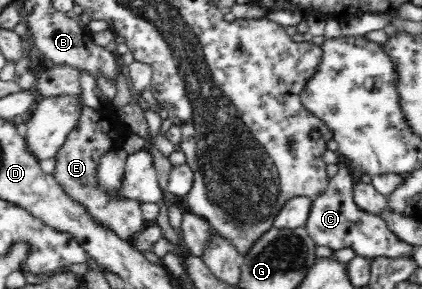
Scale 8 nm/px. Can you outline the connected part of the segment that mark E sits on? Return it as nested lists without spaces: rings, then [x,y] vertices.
[[[85,107],[81,109],[81,117],[78,117],[74,122],[73,129],[69,131],[69,135],[66,136],[65,143],[58,150],[55,157],[55,169],[53,169],[53,180],[57,181],[57,184],[61,186],[61,191],[65,192],[65,195],[69,196],[69,199],[81,204],[83,210],[89,219],[93,220],[93,223],[98,227],[103,227],[106,231],[113,233],[113,235],[121,238],[125,242],[133,241],[138,234],[141,234],[147,227],[148,222],[142,216],[141,208],[139,208],[139,201],[135,199],[126,199],[121,192],[116,189],[107,190],[103,184],[101,184],[99,178],[99,165],[101,157],[105,157],[107,153],[113,147],[113,121],[103,117],[103,111],[97,111],[97,109],[91,109],[91,107]]]

